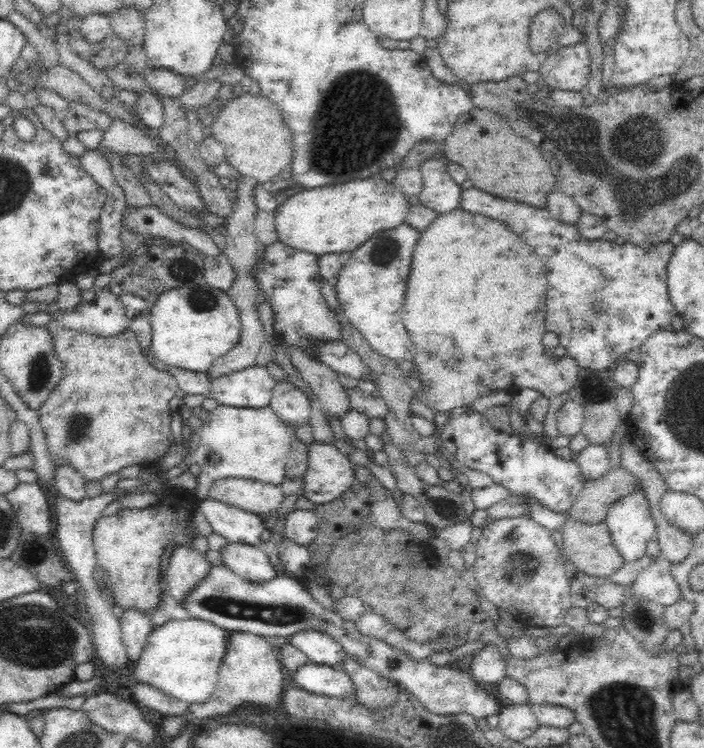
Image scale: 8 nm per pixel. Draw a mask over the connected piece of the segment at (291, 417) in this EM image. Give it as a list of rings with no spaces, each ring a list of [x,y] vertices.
[[[290,381],[276,382],[269,406],[280,421],[290,426],[300,427],[310,421],[310,401]]]

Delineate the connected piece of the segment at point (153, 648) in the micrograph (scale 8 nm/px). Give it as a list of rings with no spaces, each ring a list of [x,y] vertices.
[[[198,618],[169,619],[148,635],[140,658],[133,664],[132,678],[161,690],[190,706],[204,702],[215,691],[229,631]]]

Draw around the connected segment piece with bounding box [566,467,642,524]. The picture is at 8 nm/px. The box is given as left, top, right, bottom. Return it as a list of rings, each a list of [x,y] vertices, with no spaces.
[[[623,467],[609,469],[600,478],[585,481],[567,517],[586,524],[598,524],[607,517],[608,509],[620,498],[640,489],[639,480]]]

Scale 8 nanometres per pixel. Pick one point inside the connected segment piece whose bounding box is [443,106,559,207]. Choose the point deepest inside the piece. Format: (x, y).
(502, 163)

